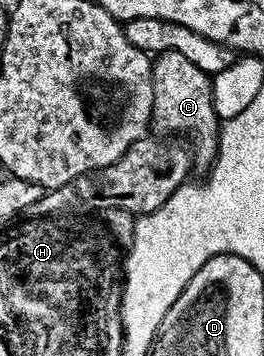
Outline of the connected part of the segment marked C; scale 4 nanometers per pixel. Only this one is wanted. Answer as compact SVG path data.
M179 51L158 53L153 62L153 120L154 130L165 135L197 133L197 149L193 153L194 166L208 171L217 157L219 118L213 106L213 82L210 74L204 73Z

